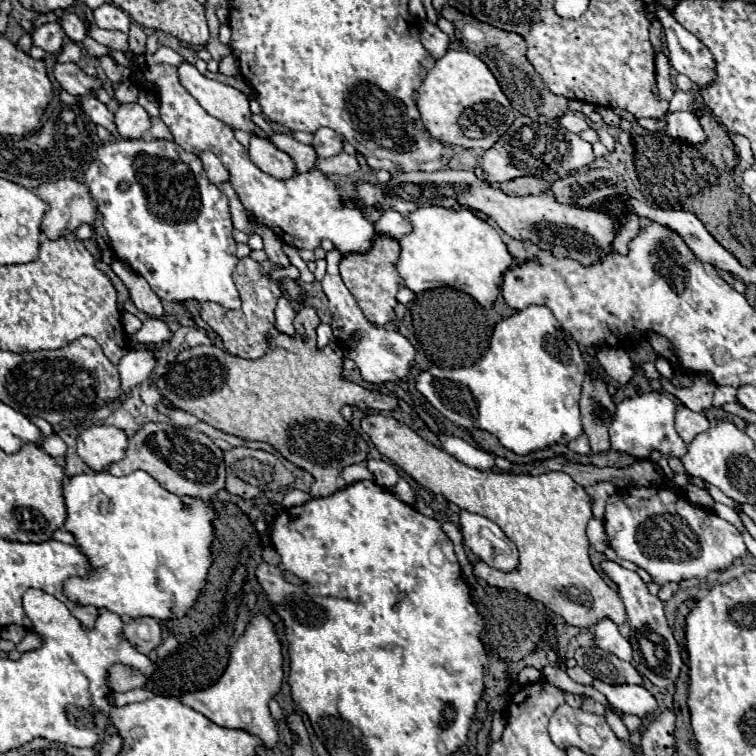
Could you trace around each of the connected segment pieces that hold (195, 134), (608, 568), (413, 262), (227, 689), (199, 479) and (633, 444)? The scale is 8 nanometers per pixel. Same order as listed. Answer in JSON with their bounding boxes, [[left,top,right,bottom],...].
[[134,65,376,255],[602,561,682,687],[396,205,514,309],[180,611,284,747],[108,423,226,499],[610,393,687,459]]

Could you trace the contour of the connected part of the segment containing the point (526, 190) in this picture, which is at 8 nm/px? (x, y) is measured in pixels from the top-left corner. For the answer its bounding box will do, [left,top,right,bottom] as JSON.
[500,177,550,195]

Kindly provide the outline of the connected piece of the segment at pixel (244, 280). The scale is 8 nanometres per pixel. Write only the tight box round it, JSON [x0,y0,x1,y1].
[200,257,282,359]

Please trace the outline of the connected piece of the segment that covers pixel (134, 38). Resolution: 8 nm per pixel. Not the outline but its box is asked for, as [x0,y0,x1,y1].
[130,23,146,55]

